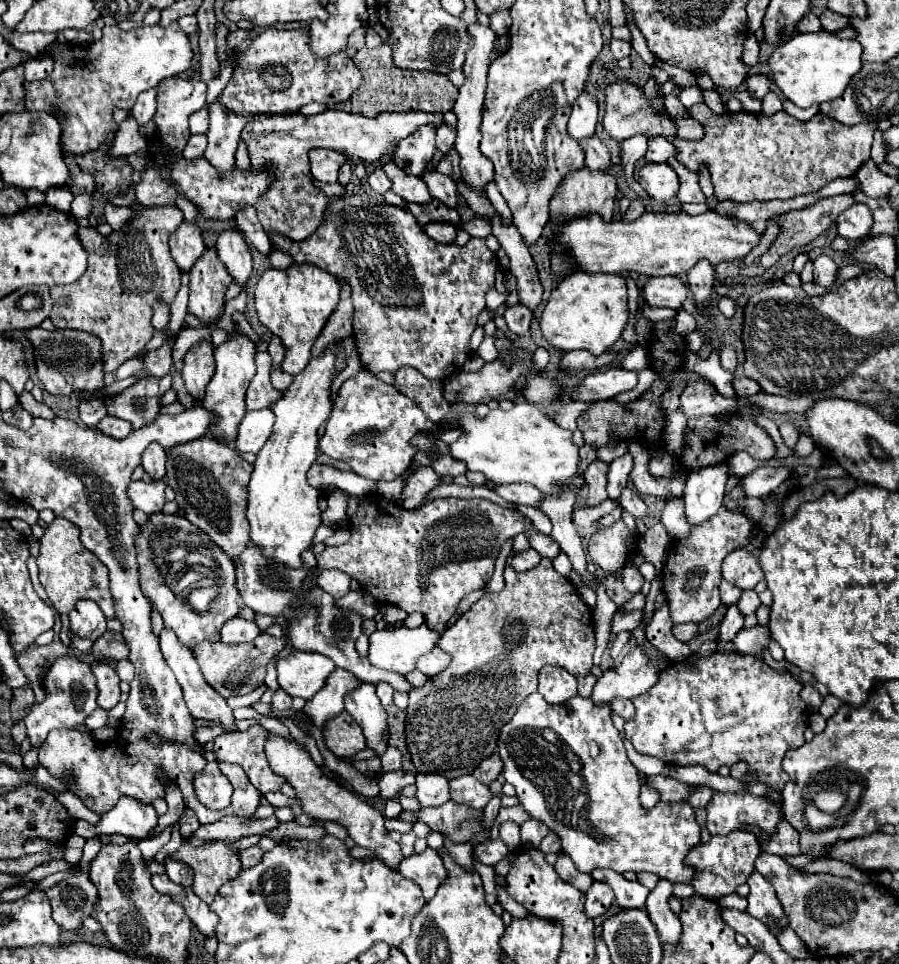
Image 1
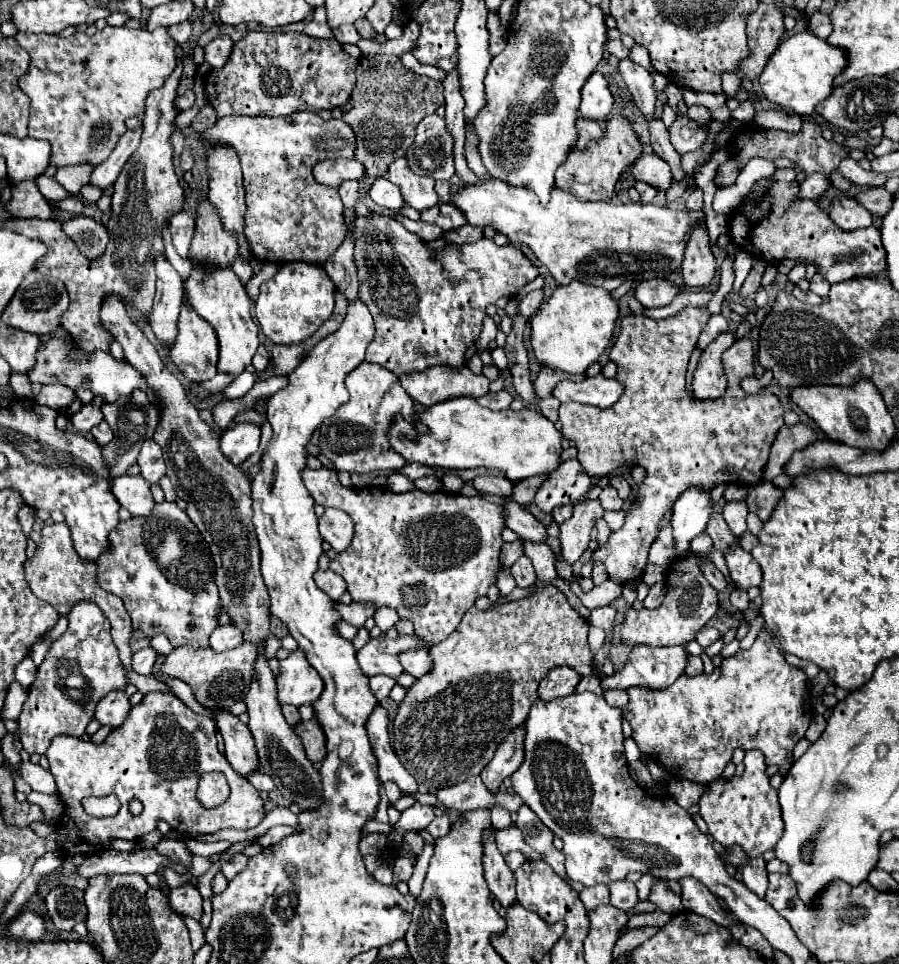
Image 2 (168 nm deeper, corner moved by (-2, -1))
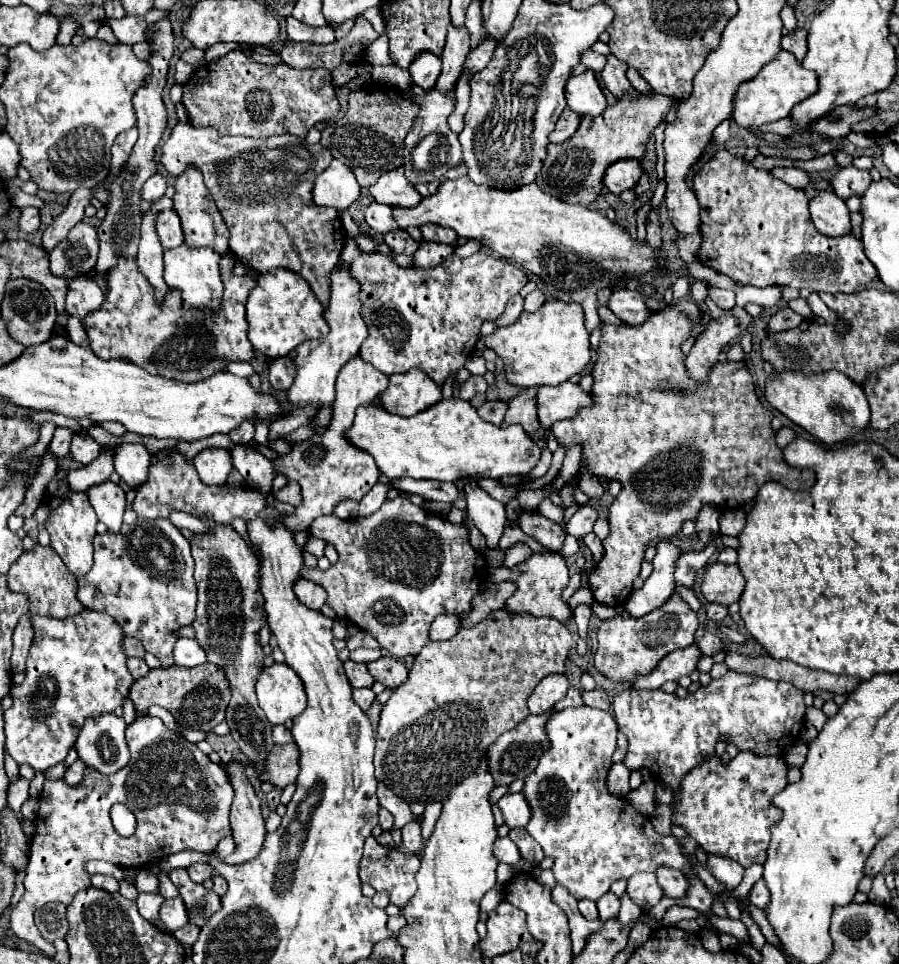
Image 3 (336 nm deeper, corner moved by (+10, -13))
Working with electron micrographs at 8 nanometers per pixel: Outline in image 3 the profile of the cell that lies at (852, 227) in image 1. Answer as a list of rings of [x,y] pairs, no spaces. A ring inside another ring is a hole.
[[[831,190],[819,192],[809,202],[809,212],[815,228],[825,236],[847,236],[851,234],[851,218],[847,204]]]

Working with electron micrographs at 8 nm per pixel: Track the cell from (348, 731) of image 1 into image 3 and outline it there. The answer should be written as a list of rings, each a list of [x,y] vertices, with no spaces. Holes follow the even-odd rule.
[[[285,744],[285,746],[273,746],[271,754],[267,756],[267,772],[259,776],[261,780],[269,780],[271,784],[283,788],[287,784],[293,784],[299,776],[299,750],[297,744]]]

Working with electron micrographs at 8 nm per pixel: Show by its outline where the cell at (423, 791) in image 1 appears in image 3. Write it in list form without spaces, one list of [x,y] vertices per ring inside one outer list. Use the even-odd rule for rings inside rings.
[[[409,822],[401,828],[403,832],[403,846],[409,852],[417,852],[421,848],[421,828],[417,822]]]

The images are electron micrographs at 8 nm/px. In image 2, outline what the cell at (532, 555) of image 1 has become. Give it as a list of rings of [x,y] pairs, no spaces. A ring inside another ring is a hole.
[[[521,556],[513,566],[511,566],[511,574],[517,582],[519,588],[529,588],[537,582],[537,574],[535,574],[535,568],[531,564],[531,560],[527,556]]]

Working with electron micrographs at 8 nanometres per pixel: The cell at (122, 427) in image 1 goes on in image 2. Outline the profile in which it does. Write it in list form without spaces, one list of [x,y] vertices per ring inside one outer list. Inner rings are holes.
[[[101,422],[99,426],[95,426],[95,428],[91,430],[91,434],[93,434],[93,438],[95,438],[95,442],[97,442],[99,446],[109,444],[109,442],[113,440],[113,432],[111,432],[111,428],[107,426],[107,422]]]

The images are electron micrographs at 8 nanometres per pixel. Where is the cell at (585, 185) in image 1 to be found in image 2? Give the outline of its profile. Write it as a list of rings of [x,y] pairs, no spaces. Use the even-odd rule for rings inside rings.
[[[609,116],[605,120],[605,132],[603,140],[589,142],[583,150],[573,148],[571,156],[567,156],[567,162],[563,162],[555,172],[555,184],[579,200],[609,200],[615,194],[615,184],[621,176],[621,172],[631,166],[643,152],[643,144],[639,142],[637,134],[633,132],[631,122],[625,116]]]

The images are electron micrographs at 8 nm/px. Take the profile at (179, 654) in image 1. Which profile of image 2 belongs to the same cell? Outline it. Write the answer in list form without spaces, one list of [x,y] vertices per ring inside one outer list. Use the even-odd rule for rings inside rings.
[[[219,710],[215,716],[215,724],[219,726],[219,732],[225,742],[225,758],[231,764],[231,768],[239,776],[249,776],[259,770],[259,760],[255,752],[255,740],[247,728],[237,716]]]

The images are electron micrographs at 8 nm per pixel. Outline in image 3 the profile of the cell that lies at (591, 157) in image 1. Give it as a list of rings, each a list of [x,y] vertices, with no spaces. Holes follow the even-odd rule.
[[[565,108],[563,116],[559,118],[559,122],[555,126],[555,132],[551,132],[551,142],[561,144],[561,142],[569,140],[579,130],[579,124],[581,124],[581,118],[575,112],[569,112],[569,108]]]

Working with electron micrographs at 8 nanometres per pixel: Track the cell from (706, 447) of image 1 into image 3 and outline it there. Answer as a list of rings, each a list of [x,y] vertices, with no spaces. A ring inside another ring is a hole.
[[[683,300],[675,306],[665,306],[663,310],[657,310],[649,316],[649,320],[641,326],[611,326],[611,324],[605,324],[603,326],[603,334],[601,334],[601,344],[597,348],[597,360],[593,364],[593,390],[591,390],[591,396],[593,396],[593,408],[583,408],[583,412],[579,412],[577,418],[569,418],[569,420],[559,420],[551,426],[551,432],[557,440],[559,446],[563,446],[565,450],[573,448],[573,446],[581,446],[581,468],[585,468],[587,472],[591,472],[593,476],[597,478],[605,478],[605,480],[619,480],[623,484],[623,490],[621,494],[615,498],[615,502],[611,504],[609,508],[609,536],[603,540],[603,548],[605,548],[605,554],[601,558],[601,562],[595,566],[595,570],[591,572],[589,576],[589,588],[593,592],[593,598],[605,606],[623,606],[625,600],[629,598],[631,594],[631,586],[633,586],[633,580],[639,576],[639,568],[641,568],[641,562],[643,562],[643,552],[647,548],[647,544],[651,540],[663,540],[663,538],[671,538],[673,534],[677,534],[681,530],[681,524],[685,520],[695,520],[697,512],[701,510],[703,504],[715,504],[717,508],[721,510],[729,510],[729,508],[741,508],[745,506],[745,502],[753,500],[759,492],[759,488],[769,482],[769,480],[777,480],[781,482],[785,488],[789,490],[809,490],[813,484],[815,484],[815,476],[811,470],[797,470],[797,468],[791,468],[783,462],[783,454],[781,454],[781,448],[777,446],[775,442],[775,432],[771,428],[771,418],[773,414],[761,406],[761,402],[757,400],[757,394],[755,394],[755,384],[753,384],[753,376],[749,374],[745,362],[717,362],[717,366],[713,368],[709,380],[705,384],[695,384],[687,372],[685,372],[685,366],[683,366],[683,352],[681,352],[681,344],[692,336],[693,329],[699,324],[701,320],[702,312],[699,310],[699,306],[693,302],[693,300]]]

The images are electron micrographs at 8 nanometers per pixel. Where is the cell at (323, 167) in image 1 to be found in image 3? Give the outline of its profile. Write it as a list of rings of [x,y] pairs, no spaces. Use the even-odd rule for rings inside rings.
[[[333,160],[317,178],[313,188],[313,200],[317,206],[331,206],[337,210],[349,208],[359,196],[359,184],[345,164]]]

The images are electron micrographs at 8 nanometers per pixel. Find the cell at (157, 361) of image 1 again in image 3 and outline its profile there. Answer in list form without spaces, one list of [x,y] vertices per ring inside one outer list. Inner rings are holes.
[[[163,196],[155,200],[151,206],[151,212],[145,214],[141,222],[141,242],[139,242],[139,254],[137,254],[137,266],[153,286],[157,302],[165,300],[165,296],[169,294],[169,288],[163,280],[163,248],[155,232],[155,214],[167,208],[173,208],[173,202]]]

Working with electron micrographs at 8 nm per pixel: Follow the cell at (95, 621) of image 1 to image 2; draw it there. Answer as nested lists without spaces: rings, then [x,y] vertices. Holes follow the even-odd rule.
[[[79,602],[79,604],[73,604],[71,612],[67,614],[67,620],[69,620],[67,632],[51,644],[43,664],[37,668],[35,680],[29,686],[29,698],[25,700],[21,716],[19,716],[19,740],[29,754],[45,754],[47,748],[51,746],[51,740],[59,734],[77,736],[77,738],[83,736],[87,724],[93,720],[95,704],[107,692],[125,690],[125,686],[129,684],[127,674],[125,674],[121,660],[119,660],[117,648],[111,640],[111,634],[109,634],[111,626],[109,626],[109,620],[103,614],[103,610],[97,604]]]

